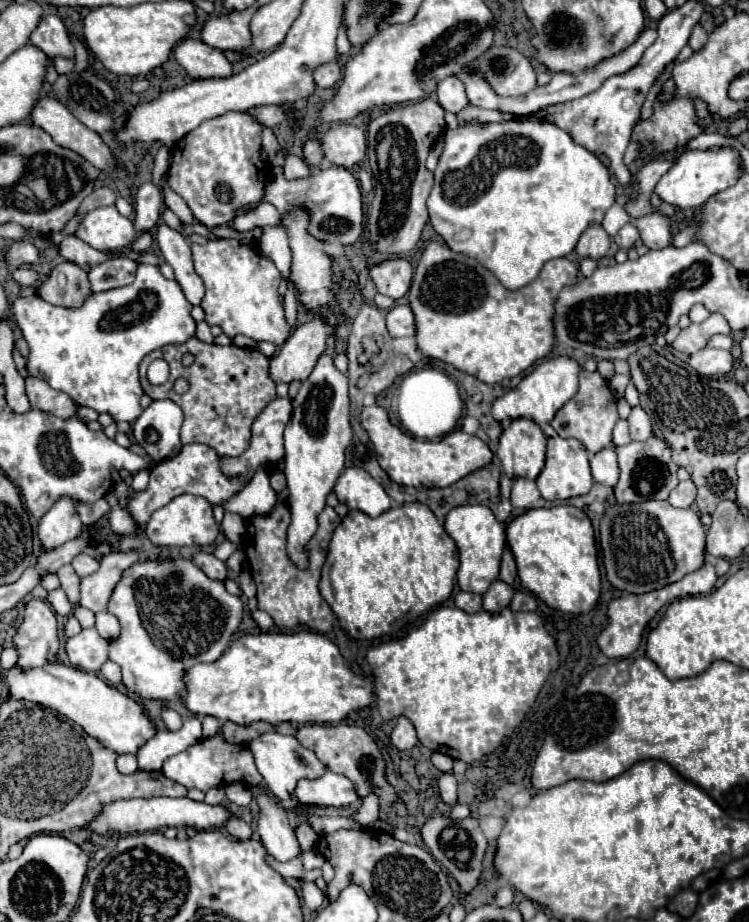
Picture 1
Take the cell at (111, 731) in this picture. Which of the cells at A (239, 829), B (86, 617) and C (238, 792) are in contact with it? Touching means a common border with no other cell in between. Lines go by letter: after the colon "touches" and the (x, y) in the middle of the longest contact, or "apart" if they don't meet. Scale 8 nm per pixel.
A: apart
B: apart
C: apart

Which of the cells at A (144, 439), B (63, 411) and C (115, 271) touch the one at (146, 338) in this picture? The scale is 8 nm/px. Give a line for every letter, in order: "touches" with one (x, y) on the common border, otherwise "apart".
A: touches (138, 416)
B: touches (54, 388)
C: touches (119, 287)

